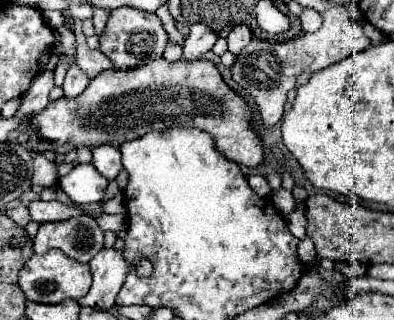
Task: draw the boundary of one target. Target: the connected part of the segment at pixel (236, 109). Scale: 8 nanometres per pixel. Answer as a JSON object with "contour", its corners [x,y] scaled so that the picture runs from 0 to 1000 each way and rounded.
{"contour":[[[406,181],[330,219],[264,219],[223,263],[213,294],[183,313],[152,306],[127,319],[112,350],[86,356],[81,388],[107,431],[137,450],[178,444],[193,463],[244,450],[299,456],[305,444],[391,406],[487,394],[528,413],[543,431],[548,463],[604,513],[655,525],[675,500],[665,431],[640,406],[635,325],[569,256],[533,188],[426,194]]]}

